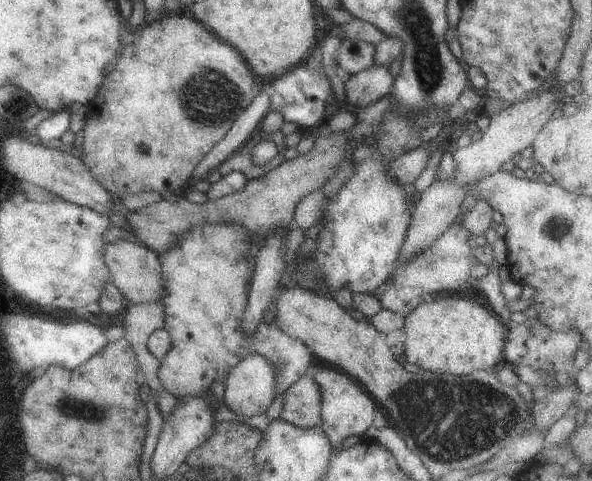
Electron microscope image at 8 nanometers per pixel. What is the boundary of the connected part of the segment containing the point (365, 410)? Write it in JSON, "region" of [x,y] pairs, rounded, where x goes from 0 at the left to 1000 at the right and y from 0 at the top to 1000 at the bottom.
{"region":[[[524,763],[520,780],[539,800],[542,813],[542,884],[544,900],[552,909],[561,931],[578,929],[576,921],[586,909],[613,909],[617,896],[628,886],[630,859],[633,846],[625,825],[613,817],[596,792],[590,792],[583,778],[568,775],[559,767],[546,767],[546,763]]]}

